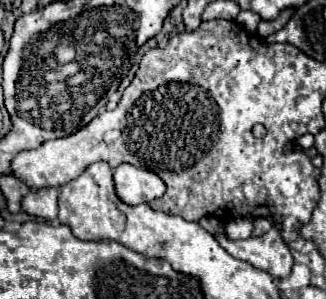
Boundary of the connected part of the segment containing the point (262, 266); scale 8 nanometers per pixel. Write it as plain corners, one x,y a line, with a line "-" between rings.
277,227
267,231
263,237
249,237
249,239
241,239
241,241
231,241
221,231
219,245
227,253
231,253
235,259
247,261
255,269
265,271
277,279
289,277
289,273
291,273
293,257
291,257
289,247
281,239

